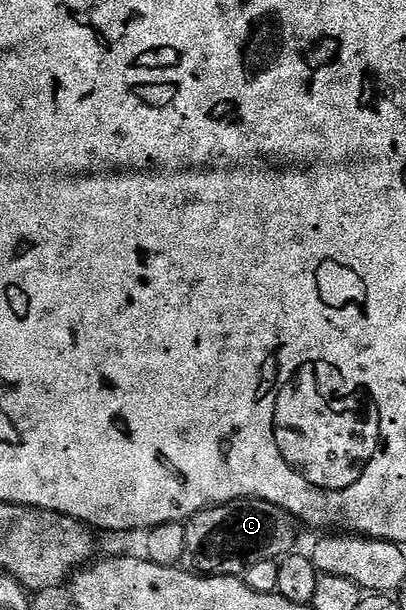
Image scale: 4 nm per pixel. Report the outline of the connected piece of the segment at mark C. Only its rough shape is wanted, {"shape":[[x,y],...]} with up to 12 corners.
{"shape":[[266,500],[184,521],[180,567],[232,576],[294,551],[298,528]]}

